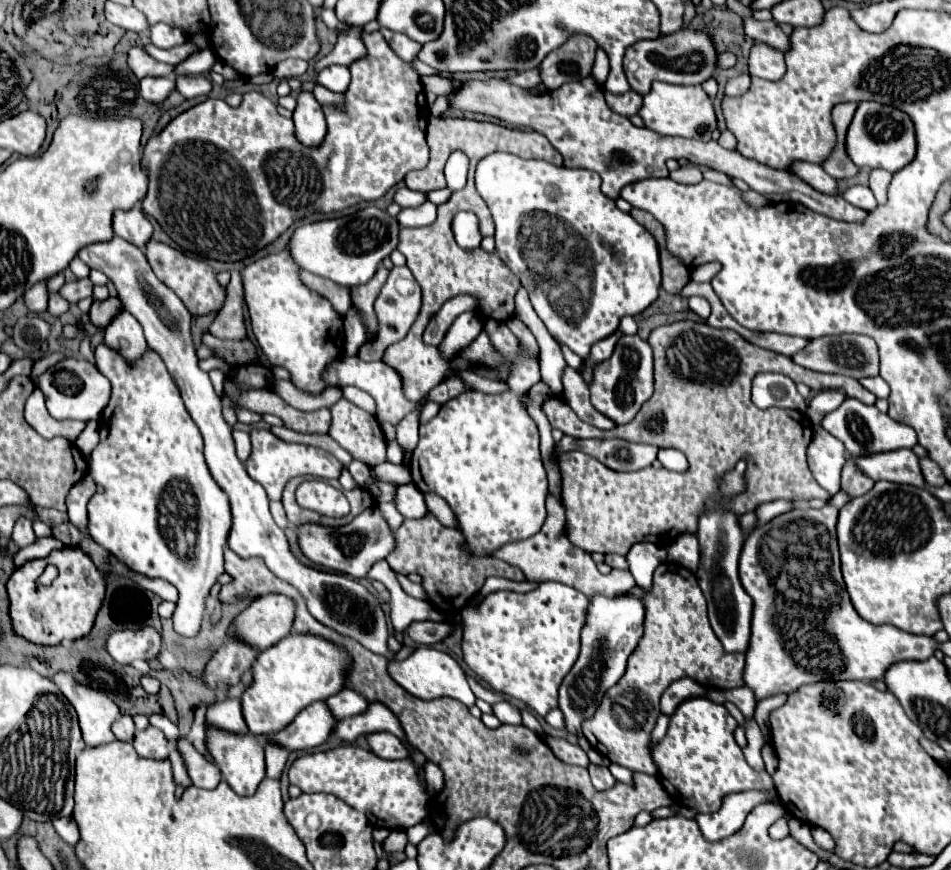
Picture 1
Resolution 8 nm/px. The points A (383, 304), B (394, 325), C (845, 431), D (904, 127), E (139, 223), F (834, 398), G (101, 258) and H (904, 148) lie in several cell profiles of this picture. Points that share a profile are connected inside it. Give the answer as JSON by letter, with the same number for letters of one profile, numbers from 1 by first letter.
{"A":1,"B":1,"C":2,"D":3,"E":4,"F":5,"G":6,"H":3}

